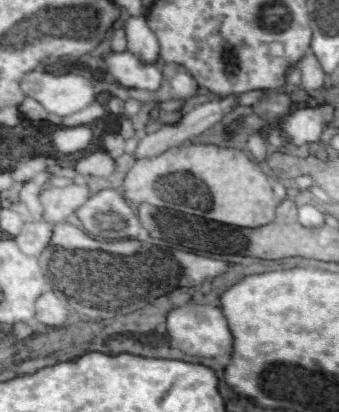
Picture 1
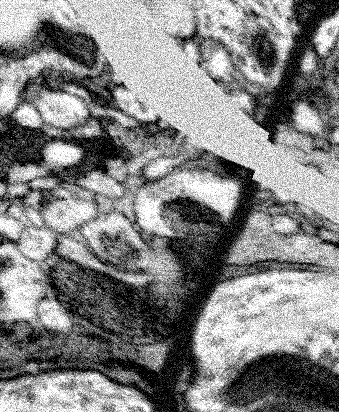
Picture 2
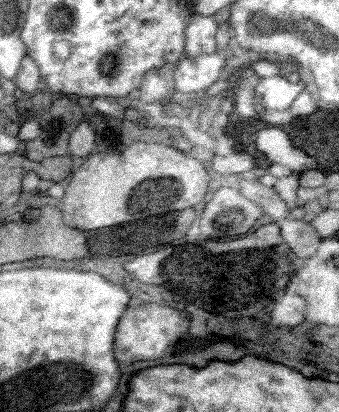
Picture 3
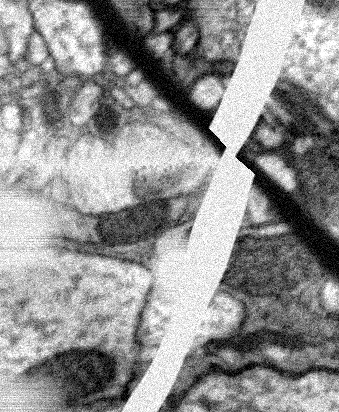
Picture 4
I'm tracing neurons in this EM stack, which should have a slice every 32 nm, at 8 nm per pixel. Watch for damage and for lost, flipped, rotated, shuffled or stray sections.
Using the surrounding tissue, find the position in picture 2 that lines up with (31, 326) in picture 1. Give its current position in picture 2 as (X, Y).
(34, 326)

